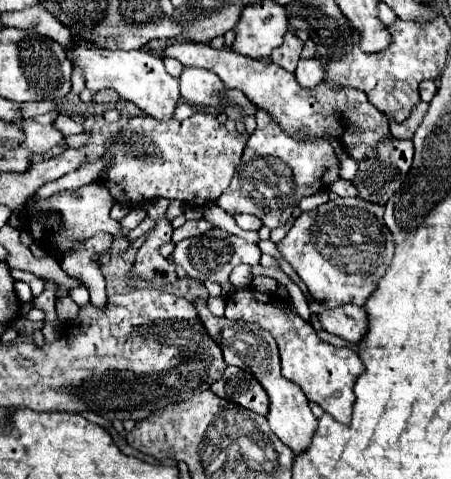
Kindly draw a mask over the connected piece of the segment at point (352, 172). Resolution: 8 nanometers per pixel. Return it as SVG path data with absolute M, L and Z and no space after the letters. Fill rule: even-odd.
M351 157L340 162L340 175L345 180L353 179L358 173L358 165Z

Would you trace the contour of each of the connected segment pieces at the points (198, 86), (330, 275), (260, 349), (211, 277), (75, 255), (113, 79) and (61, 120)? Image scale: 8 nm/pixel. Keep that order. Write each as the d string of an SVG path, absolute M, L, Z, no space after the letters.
M185 67L181 75L181 95L187 103L213 107L219 113L227 113L233 121L243 121L257 113L257 107L239 89L227 89L223 81L207 69Z
M339 197L301 213L283 241L277 243L277 251L301 277L315 301L331 309L345 303L363 307L375 291L379 277L391 265L395 241L383 221L381 205Z
M197 299L195 309L197 309L205 329L213 337L213 341L221 347L221 351L225 355L225 363L247 369L265 387L265 391L271 399L271 409L269 409L269 415L267 415L271 431L287 447L291 447L291 451L295 451L295 455L303 453L303 449L307 449L307 445L311 445L311 437L315 435L315 429L317 429L317 419L313 417L313 413L309 409L309 401L303 395L303 391L295 383L291 383L289 379L285 379L281 375L279 351L277 351L277 343L271 337L271 333L263 331L255 323L241 323L241 321L229 321L229 319L213 317L211 311L207 309L207 303L201 301L201 299Z
M211 229L211 231L207 231L201 237L189 237L189 239L183 239L181 243L177 243L171 259L175 263L179 263L187 271L189 277L199 279L203 283L205 281L219 283L221 289L223 289L223 297L229 297L235 291L235 287L229 283L231 269L241 265L241 263L245 263L245 265L259 265L261 249L255 243L247 243L245 239L235 237L235 235L231 235L231 233L223 231L223 229Z
M97 233L93 239L87 239L85 243L77 245L77 249L73 253L67 253L59 261L67 275L77 277L85 283L85 287L91 293L91 305L95 305L99 309L107 307L107 295L105 295L105 277L95 261L95 257L105 253L109 247L111 247L111 235Z
M73 39L71 49L67 51L67 57L73 67L79 67L83 73L83 79L87 83L89 91L99 89L115 89L121 99L135 103L141 107L147 115L155 119L169 121L179 99L179 79L171 77L165 71L165 65L159 57L145 49L133 49L133 51L109 51L99 49L97 45L85 43L81 39Z
M59 113L57 119L53 121L53 127L63 135L63 137L69 137L69 135L75 135L75 133L81 133L83 131L83 125L75 123L71 117Z

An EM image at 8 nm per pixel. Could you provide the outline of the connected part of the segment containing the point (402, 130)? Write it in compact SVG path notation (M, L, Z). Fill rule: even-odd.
M423 101L423 103L419 103L419 105L415 107L413 115L411 115L411 117L409 117L409 121L405 121L403 125L397 125L395 121L391 121L391 131L393 131L395 139L411 139L411 137L413 137L413 133L415 133L415 129L417 129L417 127L419 127L419 123L421 123L421 119L423 119L425 111L427 111L427 103Z

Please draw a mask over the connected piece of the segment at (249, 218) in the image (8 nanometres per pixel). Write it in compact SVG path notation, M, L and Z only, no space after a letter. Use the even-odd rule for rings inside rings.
M233 215L233 219L235 219L235 223L241 227L241 229L251 229L251 231L257 231L259 227L261 227L261 221L259 219L255 219L253 215Z

